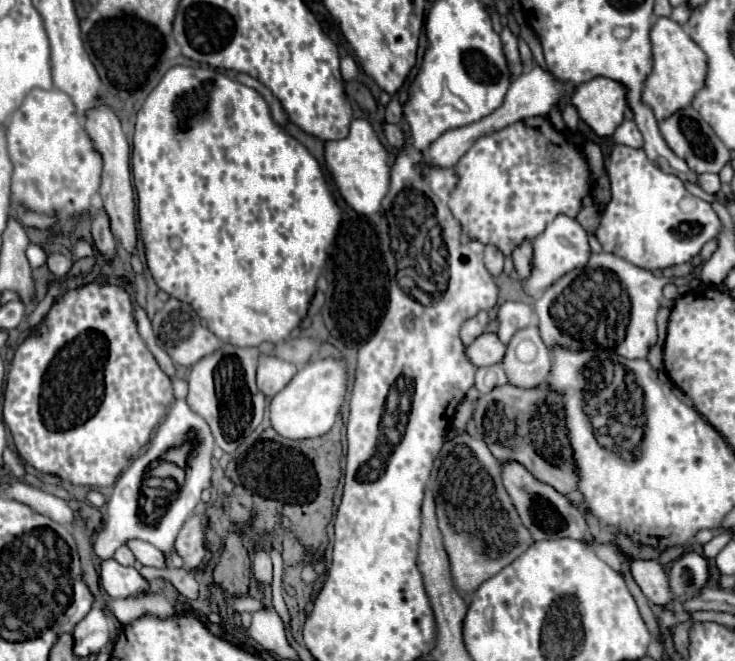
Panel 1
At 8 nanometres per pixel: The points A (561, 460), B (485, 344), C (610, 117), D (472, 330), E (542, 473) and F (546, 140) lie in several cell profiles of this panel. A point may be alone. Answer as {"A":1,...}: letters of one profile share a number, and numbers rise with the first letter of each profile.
{"A":1,"B":2,"C":3,"D":4,"E":1,"F":5}

